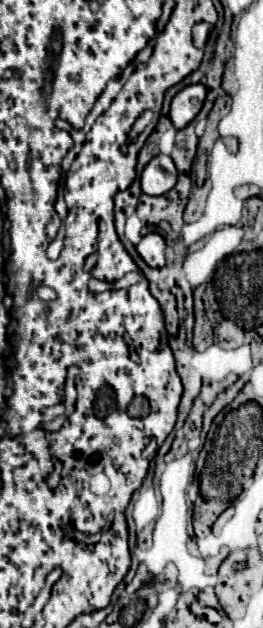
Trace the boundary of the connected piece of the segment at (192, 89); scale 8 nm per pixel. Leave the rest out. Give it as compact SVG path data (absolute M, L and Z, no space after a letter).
M188 85L182 91L178 91L170 105L170 121L180 131L184 129L202 109L202 103L206 99L206 87L204 85Z

